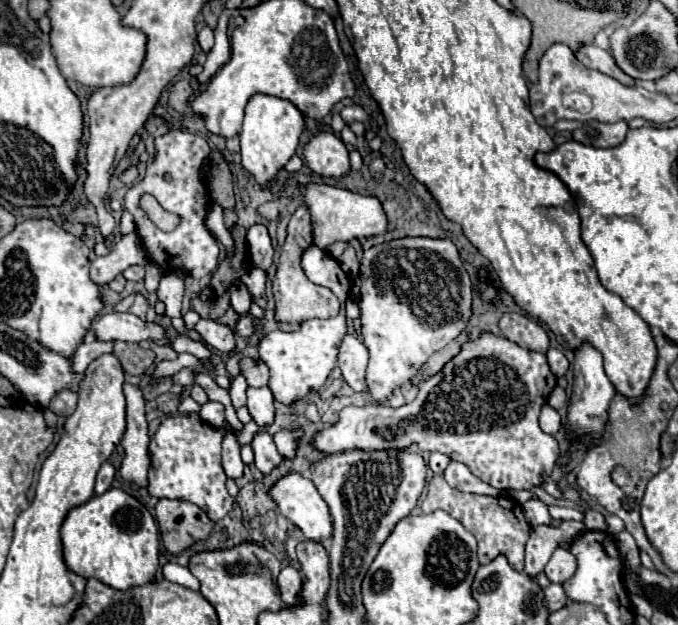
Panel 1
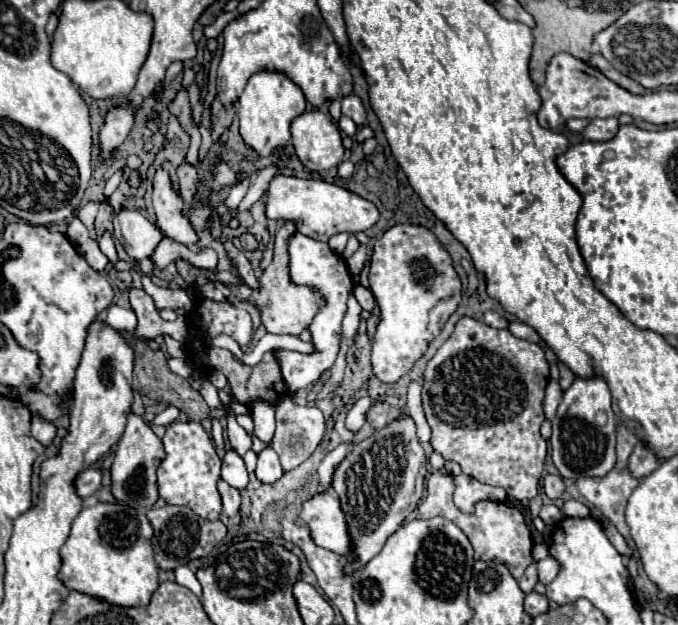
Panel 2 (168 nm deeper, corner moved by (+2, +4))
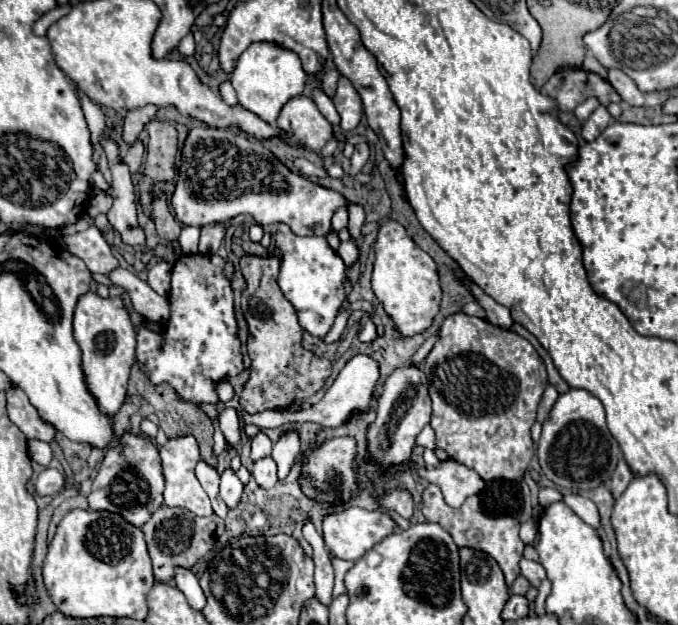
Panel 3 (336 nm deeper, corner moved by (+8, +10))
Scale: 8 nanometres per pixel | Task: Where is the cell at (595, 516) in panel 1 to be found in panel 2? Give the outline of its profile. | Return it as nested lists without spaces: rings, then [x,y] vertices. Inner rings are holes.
[[[566,500],[562,504],[562,512],[566,516],[578,516],[578,518],[584,518],[584,516],[590,516],[590,508],[578,500]]]

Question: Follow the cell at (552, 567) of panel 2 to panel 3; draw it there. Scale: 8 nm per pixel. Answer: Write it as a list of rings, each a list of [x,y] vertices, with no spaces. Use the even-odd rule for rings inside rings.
[[[522,558],[520,570],[522,570],[522,576],[526,576],[532,586],[540,586],[540,582],[546,578],[546,572],[544,572],[542,564],[540,562],[534,562],[534,560]]]

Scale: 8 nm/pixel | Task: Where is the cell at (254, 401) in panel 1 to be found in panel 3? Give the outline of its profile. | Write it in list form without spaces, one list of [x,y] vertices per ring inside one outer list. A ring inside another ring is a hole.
[[[258,432],[252,438],[252,460],[258,460],[258,458],[268,456],[270,450],[272,450],[272,440],[264,432]]]

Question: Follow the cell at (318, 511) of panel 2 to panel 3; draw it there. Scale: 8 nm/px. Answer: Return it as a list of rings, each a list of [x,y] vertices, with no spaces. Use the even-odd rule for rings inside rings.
[[[356,506],[328,512],[328,514],[324,514],[324,520],[322,520],[322,536],[324,536],[328,550],[334,556],[338,556],[342,560],[352,560],[352,562],[362,558],[362,554],[366,554],[366,550],[370,550],[374,544],[378,544],[392,530],[394,530],[394,522],[388,514],[368,512],[368,510],[362,510]]]

